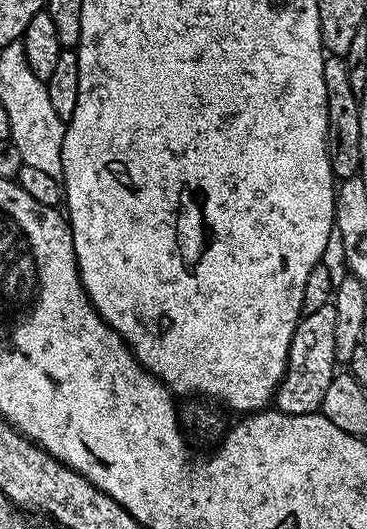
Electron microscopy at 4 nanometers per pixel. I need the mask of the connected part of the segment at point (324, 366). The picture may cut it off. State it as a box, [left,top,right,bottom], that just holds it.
[275,304,339,415]

